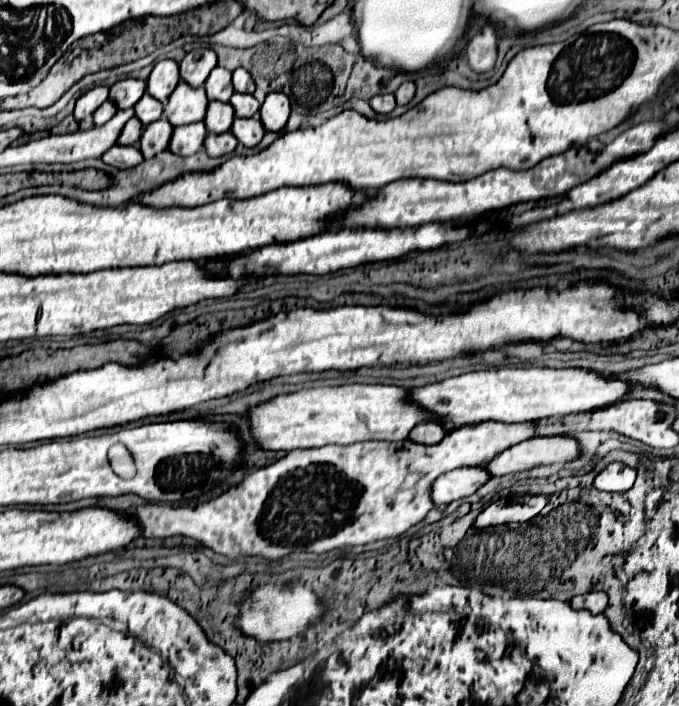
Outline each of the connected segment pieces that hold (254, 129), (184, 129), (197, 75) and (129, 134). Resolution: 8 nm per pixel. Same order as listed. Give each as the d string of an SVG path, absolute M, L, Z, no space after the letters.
M252 116L252 118L246 118L246 120L244 118L236 118L230 132L244 146L256 146L264 136L264 126L262 126L258 116Z
M196 122L190 126L178 126L172 132L168 150L178 156L190 156L204 144L204 136L206 136L204 122Z
M196 48L184 56L180 62L180 76L192 88L198 88L208 78L210 70L216 66L216 54L212 48Z
M130 118L128 124L124 126L124 130L120 132L120 138L118 138L118 144L120 146L128 146L128 144L136 144L138 138L142 134L142 124L136 120L136 118Z

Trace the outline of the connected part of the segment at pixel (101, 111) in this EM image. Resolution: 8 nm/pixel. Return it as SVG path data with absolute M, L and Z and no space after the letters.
M106 100L96 112L94 112L94 126L102 126L102 124L106 124L114 114L116 114L116 106L114 106L114 102L110 102L110 100Z

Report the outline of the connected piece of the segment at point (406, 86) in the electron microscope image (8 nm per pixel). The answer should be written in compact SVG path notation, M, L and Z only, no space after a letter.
M404 82L404 84L396 90L396 102L398 102L398 104L408 104L408 102L412 100L412 96L414 96L414 90L416 90L414 82Z

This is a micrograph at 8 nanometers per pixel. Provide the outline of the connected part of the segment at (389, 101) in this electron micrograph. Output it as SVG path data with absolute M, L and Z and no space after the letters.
M382 94L382 96L374 96L370 100L370 106L374 112L380 112L380 114L388 114L394 110L396 102L394 102L394 94Z

